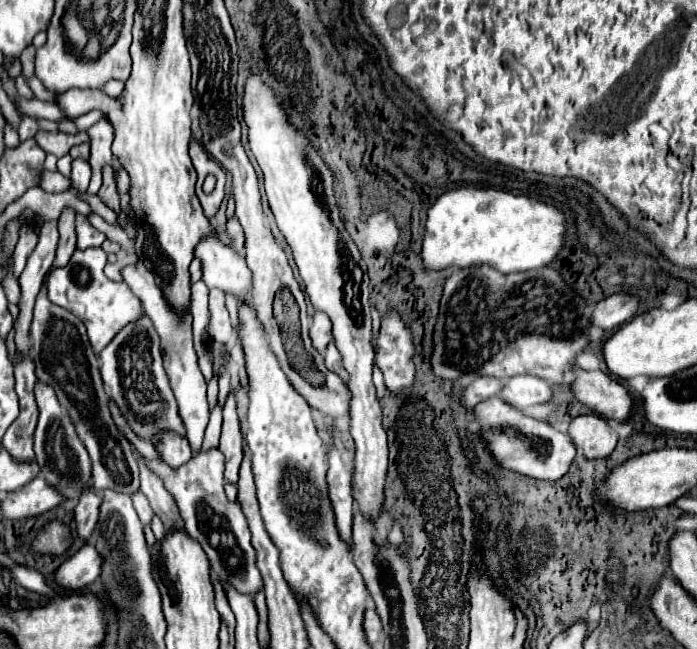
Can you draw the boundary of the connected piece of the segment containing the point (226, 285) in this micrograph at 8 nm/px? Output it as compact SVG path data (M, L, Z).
M206 235L206 239L198 243L194 259L200 259L202 263L202 281L208 287L230 291L236 299L250 299L252 273L246 267L244 257L240 257L234 249L226 247L214 235Z

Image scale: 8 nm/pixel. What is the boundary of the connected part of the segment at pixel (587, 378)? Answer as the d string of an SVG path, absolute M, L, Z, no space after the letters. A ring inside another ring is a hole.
M574 369L570 387L576 401L606 419L626 421L632 411L628 391L604 371Z

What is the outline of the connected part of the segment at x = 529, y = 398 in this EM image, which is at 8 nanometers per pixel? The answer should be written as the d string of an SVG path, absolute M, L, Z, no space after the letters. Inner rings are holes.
M510 377L502 385L500 397L516 409L526 409L530 405L546 403L552 397L552 387L540 377Z

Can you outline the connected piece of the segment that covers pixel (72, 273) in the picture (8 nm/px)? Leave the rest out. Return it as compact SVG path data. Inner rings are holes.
M100 247L74 251L70 263L66 267L54 269L48 277L50 301L64 307L86 325L88 339L96 355L114 339L114 335L118 335L122 327L126 327L126 323L134 323L134 319L140 319L144 315L140 299L132 295L126 283L110 281L104 275L104 263L106 263L106 253Z

